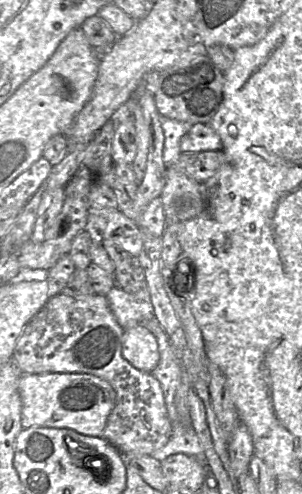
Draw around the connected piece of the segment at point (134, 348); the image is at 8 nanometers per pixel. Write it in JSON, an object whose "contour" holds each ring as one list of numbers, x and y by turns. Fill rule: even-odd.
{"contour":[[141,325,124,330,122,356,135,368,152,373,160,360,157,338]]}

